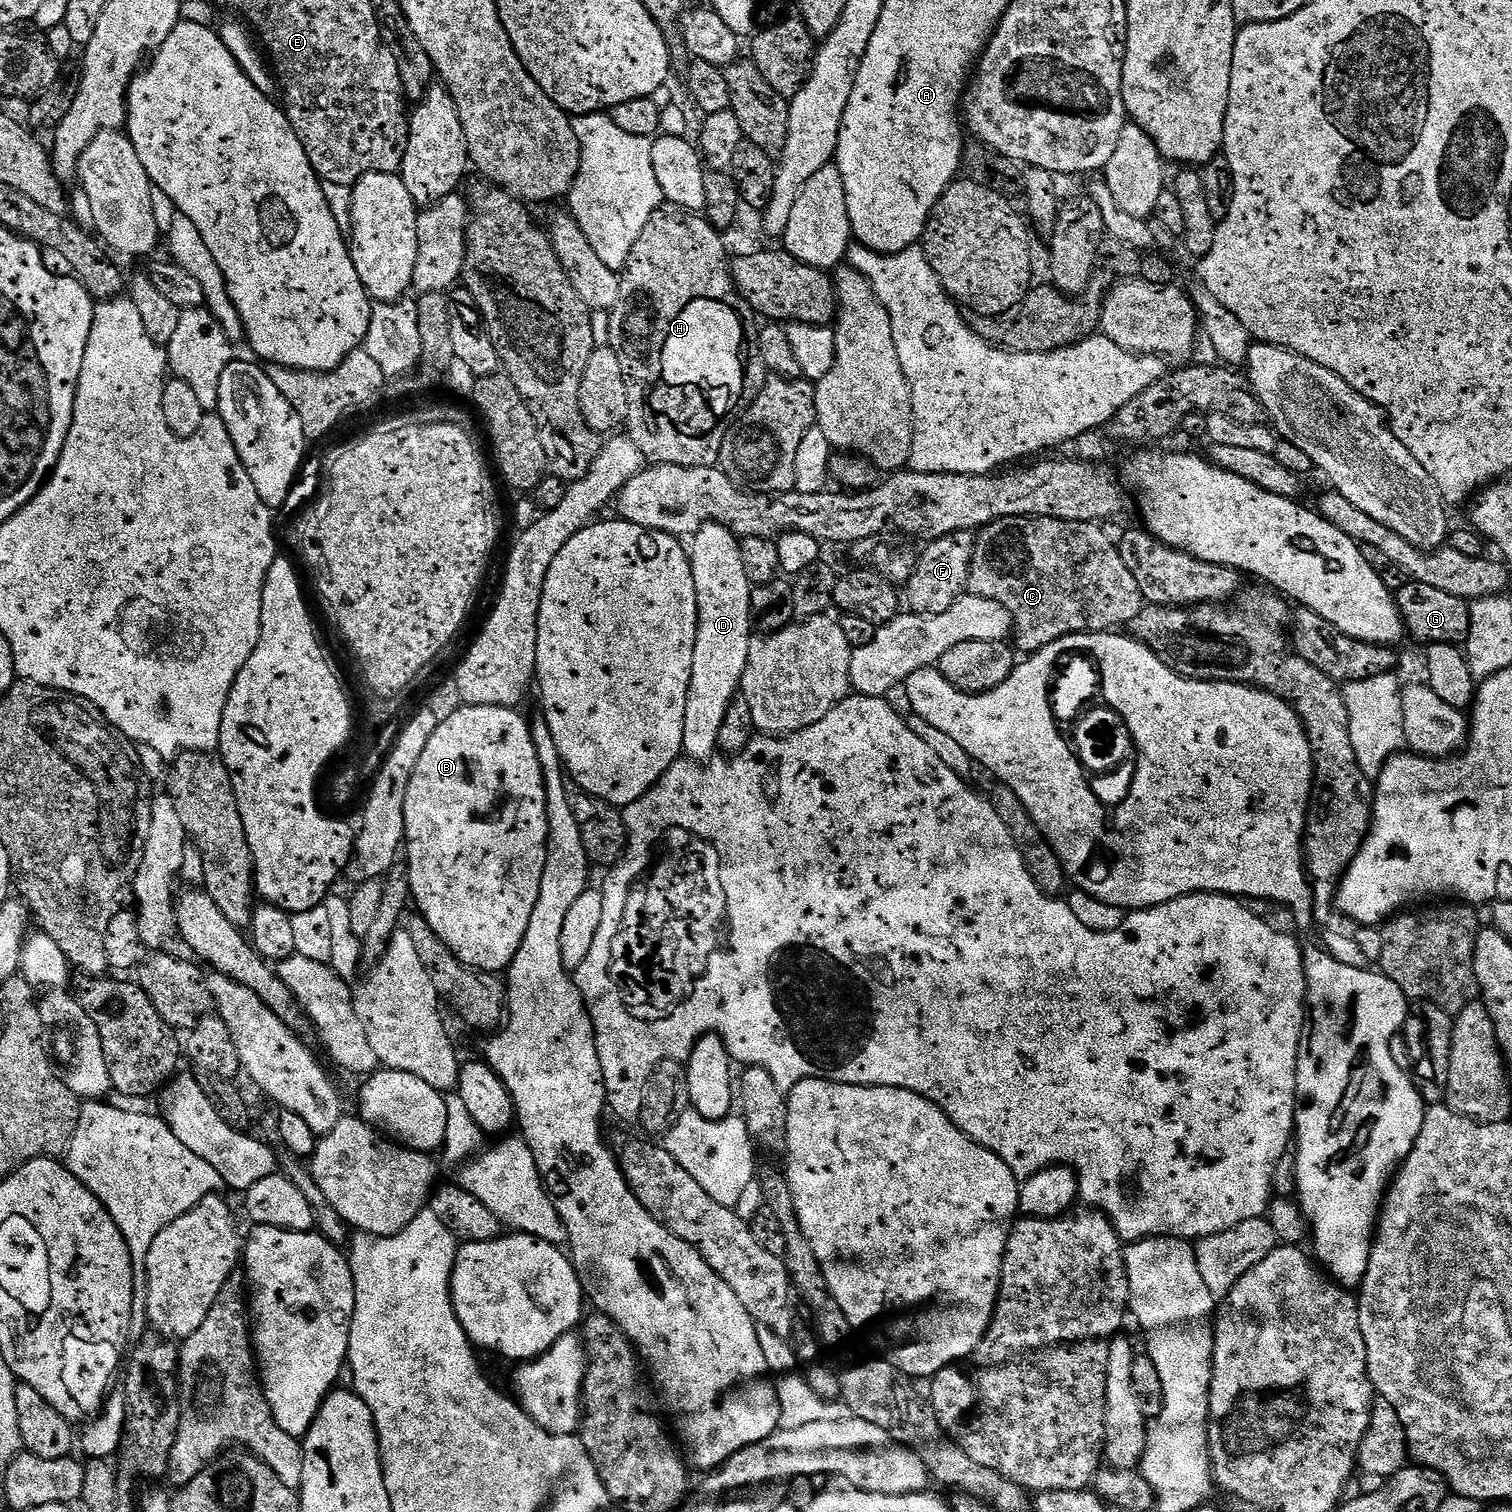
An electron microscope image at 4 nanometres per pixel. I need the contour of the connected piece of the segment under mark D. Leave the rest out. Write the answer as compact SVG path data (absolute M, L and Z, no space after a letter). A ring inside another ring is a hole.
M703 524L691 536L690 559L698 598L698 638L694 642L694 666L690 674L690 690L686 694L683 755L689 759L708 760L717 755L718 732L725 721L726 710L739 693L742 674L746 670L746 658L750 654L750 642L754 635L751 618L754 585L746 578L746 570L742 570L740 540L724 524Z

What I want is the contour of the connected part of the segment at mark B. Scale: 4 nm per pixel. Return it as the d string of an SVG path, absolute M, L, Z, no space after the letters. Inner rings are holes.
M459 706L447 717L441 719L434 730L430 742L426 742L426 750L422 750L422 758L418 758L418 766L414 766L414 774L410 778L410 786L406 790L406 806L404 807L404 839L406 852L408 848L408 881L412 891L411 903L415 911L423 916L424 921L446 942L452 955L458 957L466 966L474 966L483 972L503 973L514 962L514 954L522 946L522 938L526 938L526 926L530 926L530 918L534 914L534 906L540 897L540 887L544 881L544 867L548 853L548 823L546 822L546 786L544 771L538 762L538 750L534 750L534 738L528 729L529 721L523 720L515 708L502 706Z

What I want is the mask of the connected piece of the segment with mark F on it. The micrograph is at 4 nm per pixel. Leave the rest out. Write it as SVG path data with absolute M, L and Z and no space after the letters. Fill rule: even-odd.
M955 532L937 540L929 540L923 545L924 553L916 556L916 569L906 585L906 604L917 616L937 616L946 614L954 602L968 591L970 562L974 558L976 532Z

